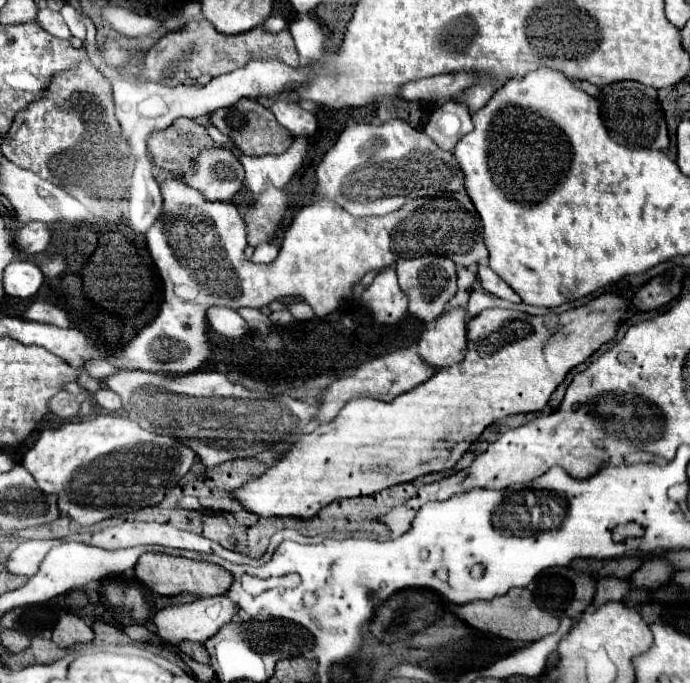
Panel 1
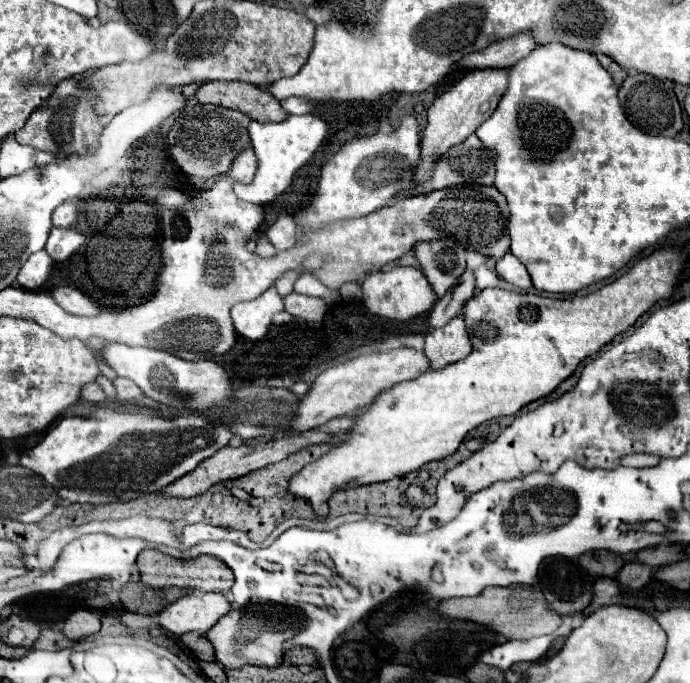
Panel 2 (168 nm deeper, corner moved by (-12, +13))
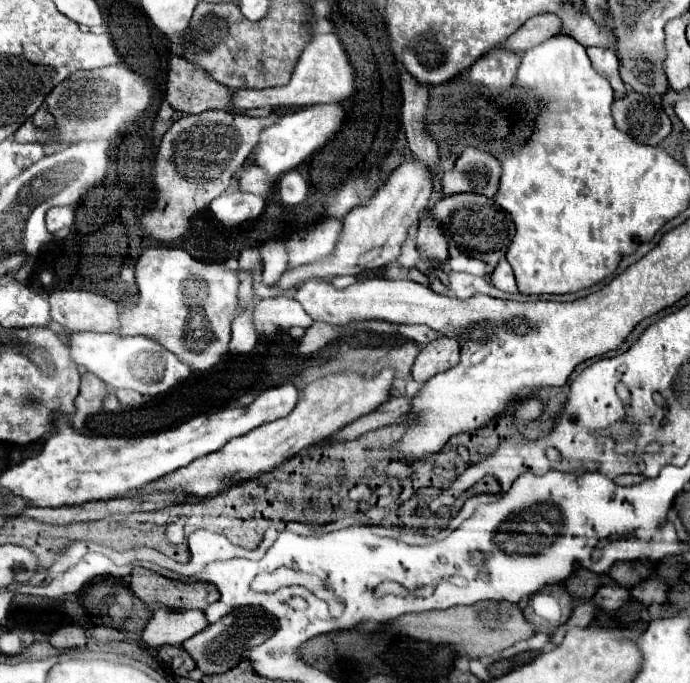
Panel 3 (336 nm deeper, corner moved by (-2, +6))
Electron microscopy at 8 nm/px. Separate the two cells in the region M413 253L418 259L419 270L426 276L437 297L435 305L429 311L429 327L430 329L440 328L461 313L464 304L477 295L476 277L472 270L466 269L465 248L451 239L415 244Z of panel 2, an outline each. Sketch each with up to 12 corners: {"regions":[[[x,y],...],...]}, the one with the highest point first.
{"regions":[[[451,239],[415,244],[437,299],[466,271],[465,248]],[[472,270],[437,299],[429,311],[430,329],[461,313],[478,291]]]}

